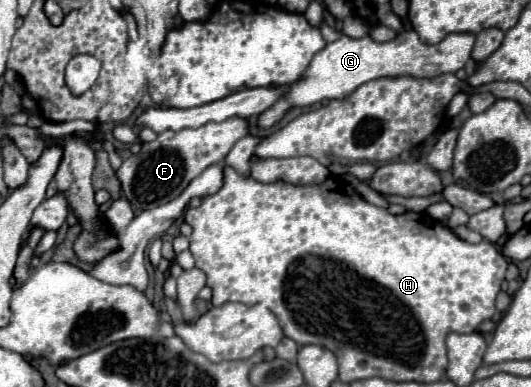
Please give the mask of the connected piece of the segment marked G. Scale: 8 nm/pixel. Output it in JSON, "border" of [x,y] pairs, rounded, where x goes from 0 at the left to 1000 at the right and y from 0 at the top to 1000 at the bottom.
{"border":[[[759,78],[748,88],[740,109],[702,109],[695,93],[684,98],[657,98],[642,93],[631,109],[620,109],[605,140],[589,145],[589,160],[578,171],[574,191],[559,212],[552,212],[525,258],[488,295],[484,326],[503,336],[518,326],[548,279],[589,274],[593,264],[608,258],[646,258],[661,238],[669,238],[680,217],[706,207],[706,202],[748,202],[748,196],[778,196],[778,202],[819,202],[838,186],[861,186],[883,155],[891,129],[895,93],[891,88],[846,88],[834,109],[808,119],[797,114],[782,78]]]}

